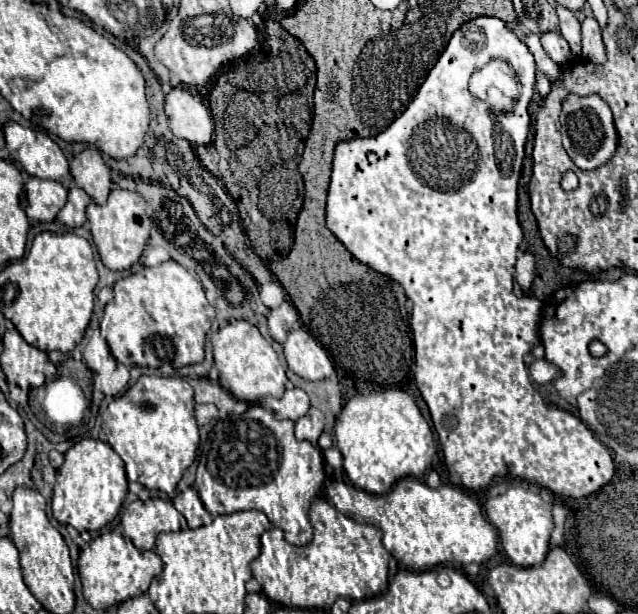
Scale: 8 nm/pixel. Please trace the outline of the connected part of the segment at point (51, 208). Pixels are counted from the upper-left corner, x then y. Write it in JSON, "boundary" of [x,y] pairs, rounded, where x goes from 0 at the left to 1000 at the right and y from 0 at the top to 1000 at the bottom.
{"boundary":[[[47,288],[38,311],[44,331],[41,350],[53,360],[85,360],[107,321],[107,311],[91,295],[69,295],[60,288]]]}

